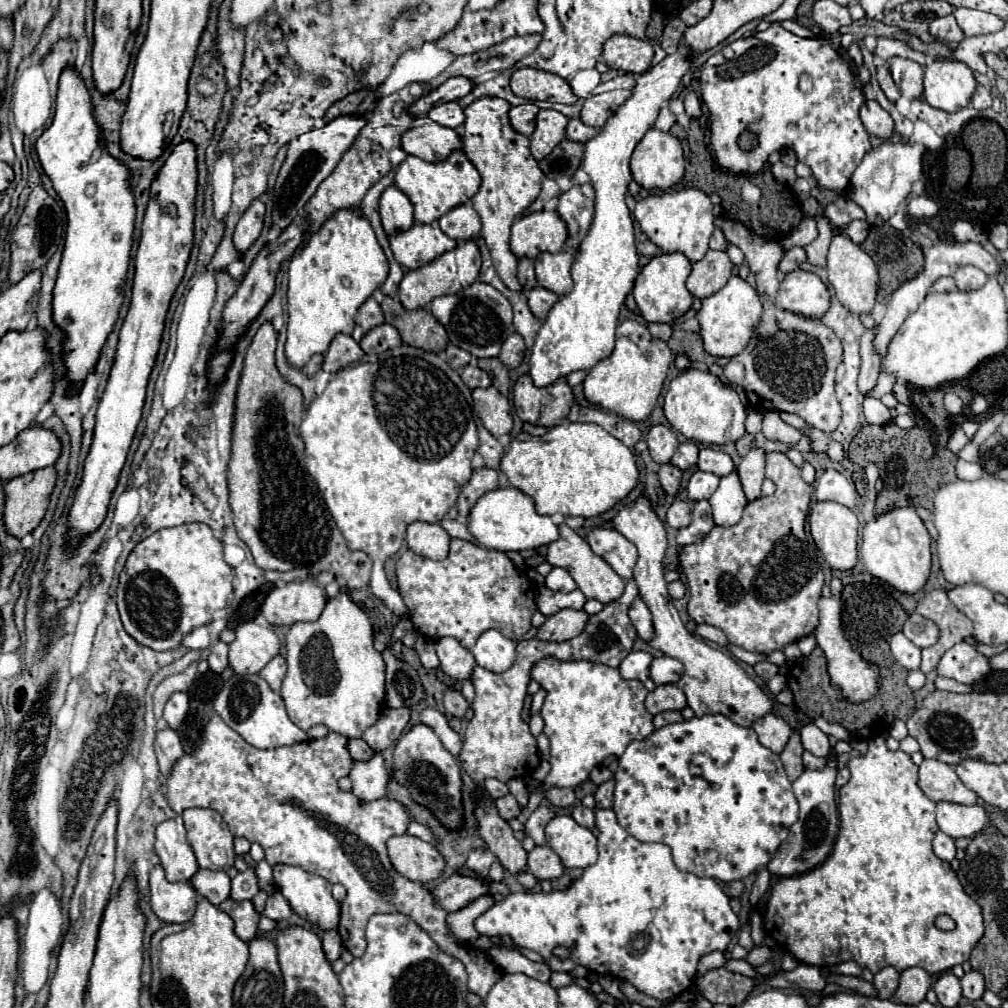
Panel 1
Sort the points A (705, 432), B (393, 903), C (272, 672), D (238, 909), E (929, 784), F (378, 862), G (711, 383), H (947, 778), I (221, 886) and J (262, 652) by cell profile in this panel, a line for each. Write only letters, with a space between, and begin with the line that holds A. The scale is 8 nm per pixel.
A G
B F
C
D
E H
I
J

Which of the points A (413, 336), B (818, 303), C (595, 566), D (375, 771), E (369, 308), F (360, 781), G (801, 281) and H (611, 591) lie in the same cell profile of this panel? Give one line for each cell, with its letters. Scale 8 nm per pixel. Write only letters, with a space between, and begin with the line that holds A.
A
B G
C H
D F
E

